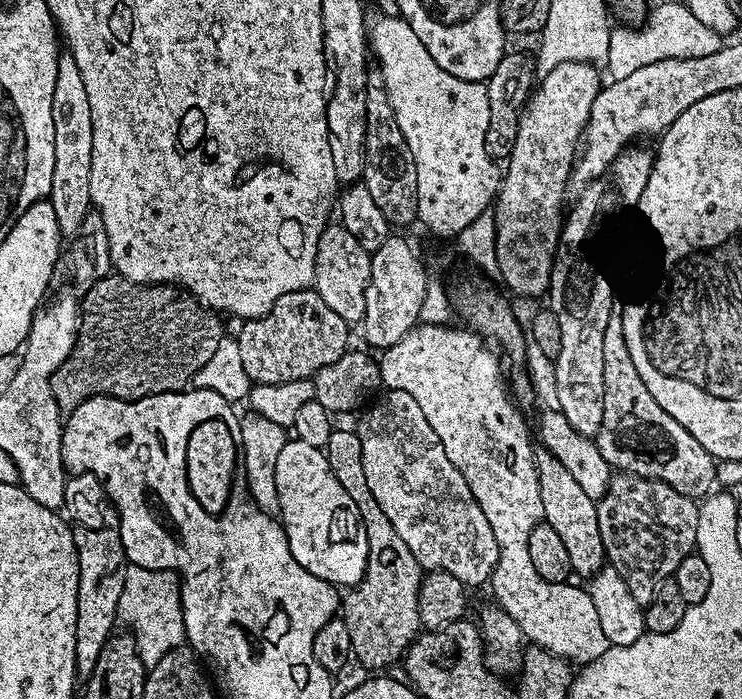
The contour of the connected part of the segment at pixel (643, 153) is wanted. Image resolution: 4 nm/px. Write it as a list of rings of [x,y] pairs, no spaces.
[[[629,146],[620,152],[614,162],[610,162],[610,166],[598,178],[594,178],[594,182],[590,182],[584,187],[583,192],[575,197],[576,205],[572,209],[567,209],[566,215],[562,220],[560,229],[560,241],[556,250],[556,258],[552,262],[552,280],[548,284],[546,293],[547,299],[550,301],[552,313],[558,318],[558,326],[562,330],[562,350],[558,354],[556,361],[556,385],[558,386],[558,408],[562,414],[566,414],[566,422],[570,422],[570,426],[574,426],[574,430],[578,430],[578,434],[583,436],[591,436],[595,438],[600,432],[602,426],[602,410],[604,409],[604,375],[602,374],[602,334],[606,334],[606,322],[610,322],[610,302],[614,299],[612,292],[612,284],[608,281],[608,272],[604,269],[604,259],[608,256],[608,247],[612,244],[612,235],[616,232],[616,227],[620,224],[620,219],[627,214],[628,211],[635,209],[642,198],[642,190],[646,190],[646,182],[650,178],[650,170],[654,159],[653,153],[648,152],[644,148],[636,148],[640,146]]]

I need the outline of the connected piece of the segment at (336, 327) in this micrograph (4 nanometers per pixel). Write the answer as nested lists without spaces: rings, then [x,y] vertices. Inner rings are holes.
[[[315,290],[282,294],[272,309],[253,320],[239,325],[240,334],[235,337],[242,363],[252,384],[281,384],[310,380],[322,366],[338,362],[342,354],[349,351],[348,332],[350,326]]]

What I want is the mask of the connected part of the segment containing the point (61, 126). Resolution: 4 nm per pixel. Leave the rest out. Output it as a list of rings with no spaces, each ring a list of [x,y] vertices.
[[[71,54],[61,55],[58,62],[58,82],[54,82],[54,178],[47,199],[54,206],[61,237],[72,238],[80,232],[88,212],[93,211],[90,198],[90,158],[94,150],[94,125],[90,118],[90,98],[82,86],[78,62]]]

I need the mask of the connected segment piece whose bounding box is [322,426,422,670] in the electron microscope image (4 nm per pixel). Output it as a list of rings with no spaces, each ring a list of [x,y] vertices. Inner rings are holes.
[[[333,427],[330,442],[323,448],[323,453],[330,462],[330,470],[338,482],[342,482],[342,490],[354,498],[354,506],[358,506],[360,525],[366,530],[368,543],[368,561],[366,570],[357,584],[347,589],[342,600],[342,627],[350,634],[350,646],[355,663],[365,664],[368,668],[388,670],[392,663],[403,657],[409,643],[416,639],[421,631],[418,614],[418,594],[422,569],[414,558],[410,546],[398,538],[398,530],[390,526],[390,518],[382,514],[382,506],[374,502],[374,494],[370,494],[370,486],[366,486],[366,478],[362,470],[362,442],[355,431],[348,428]]]

